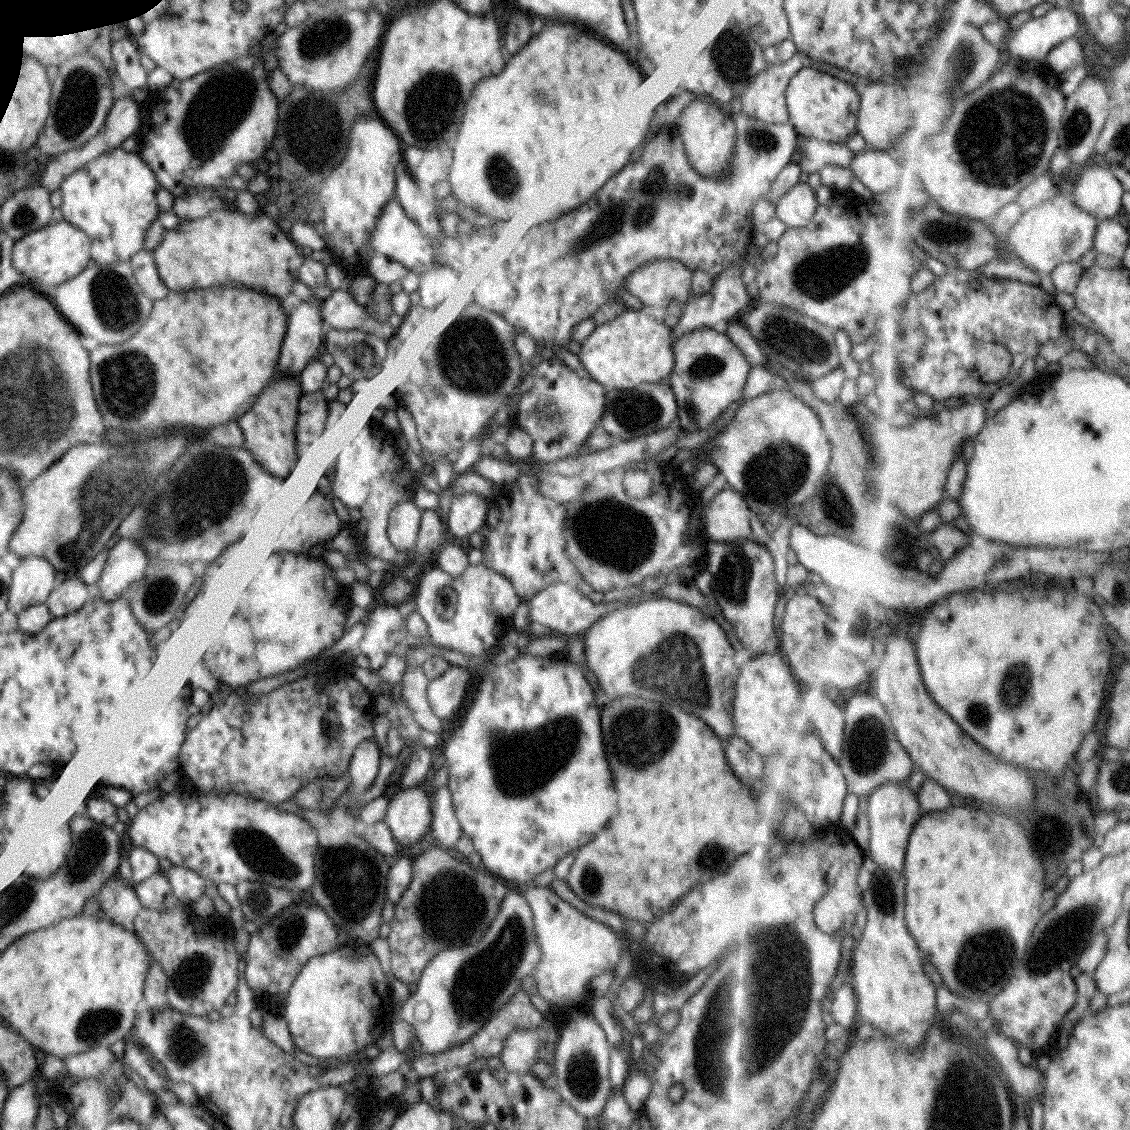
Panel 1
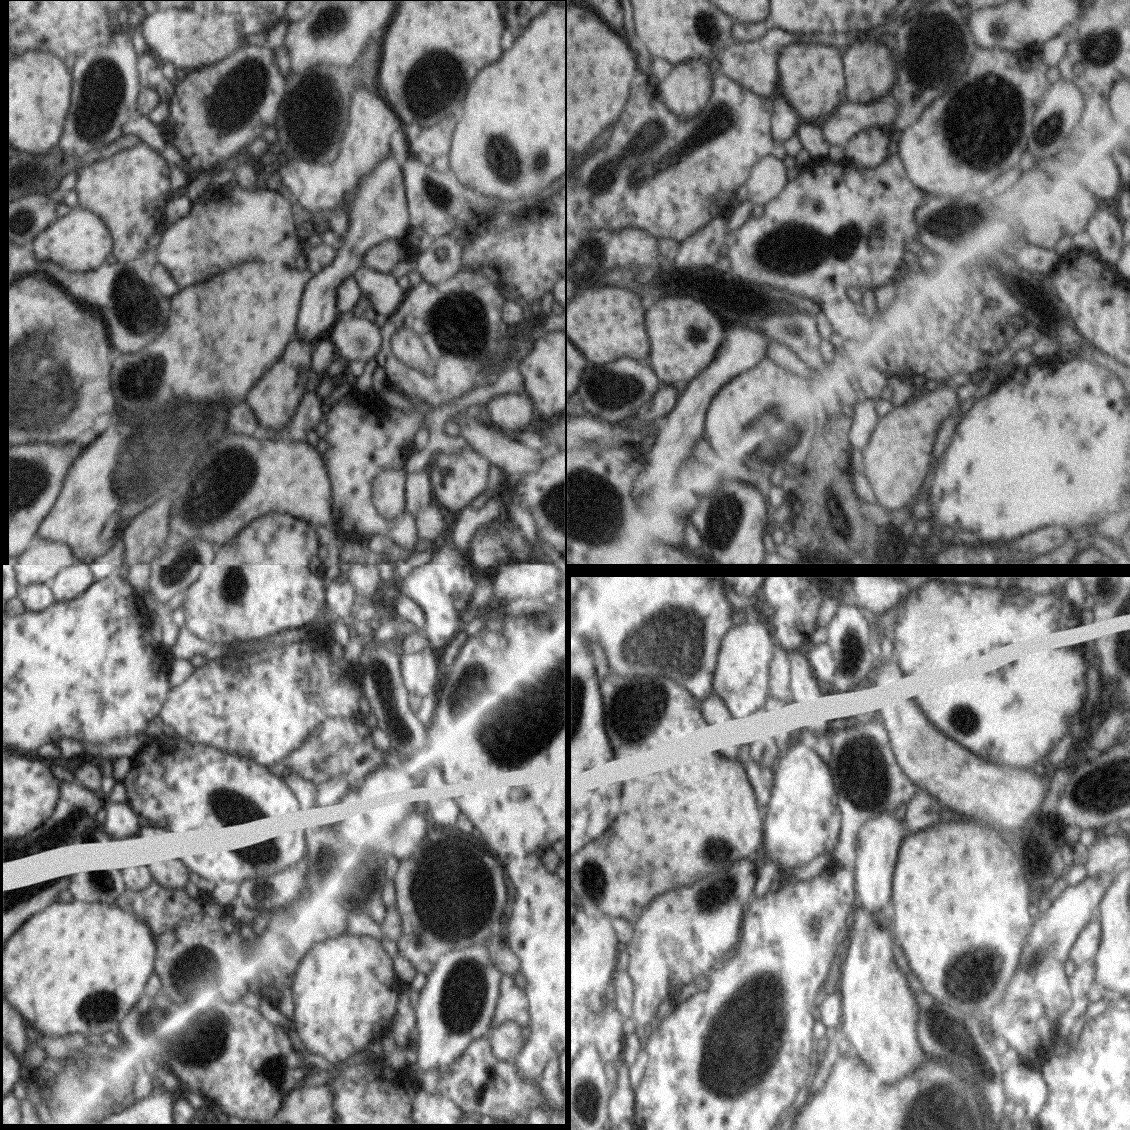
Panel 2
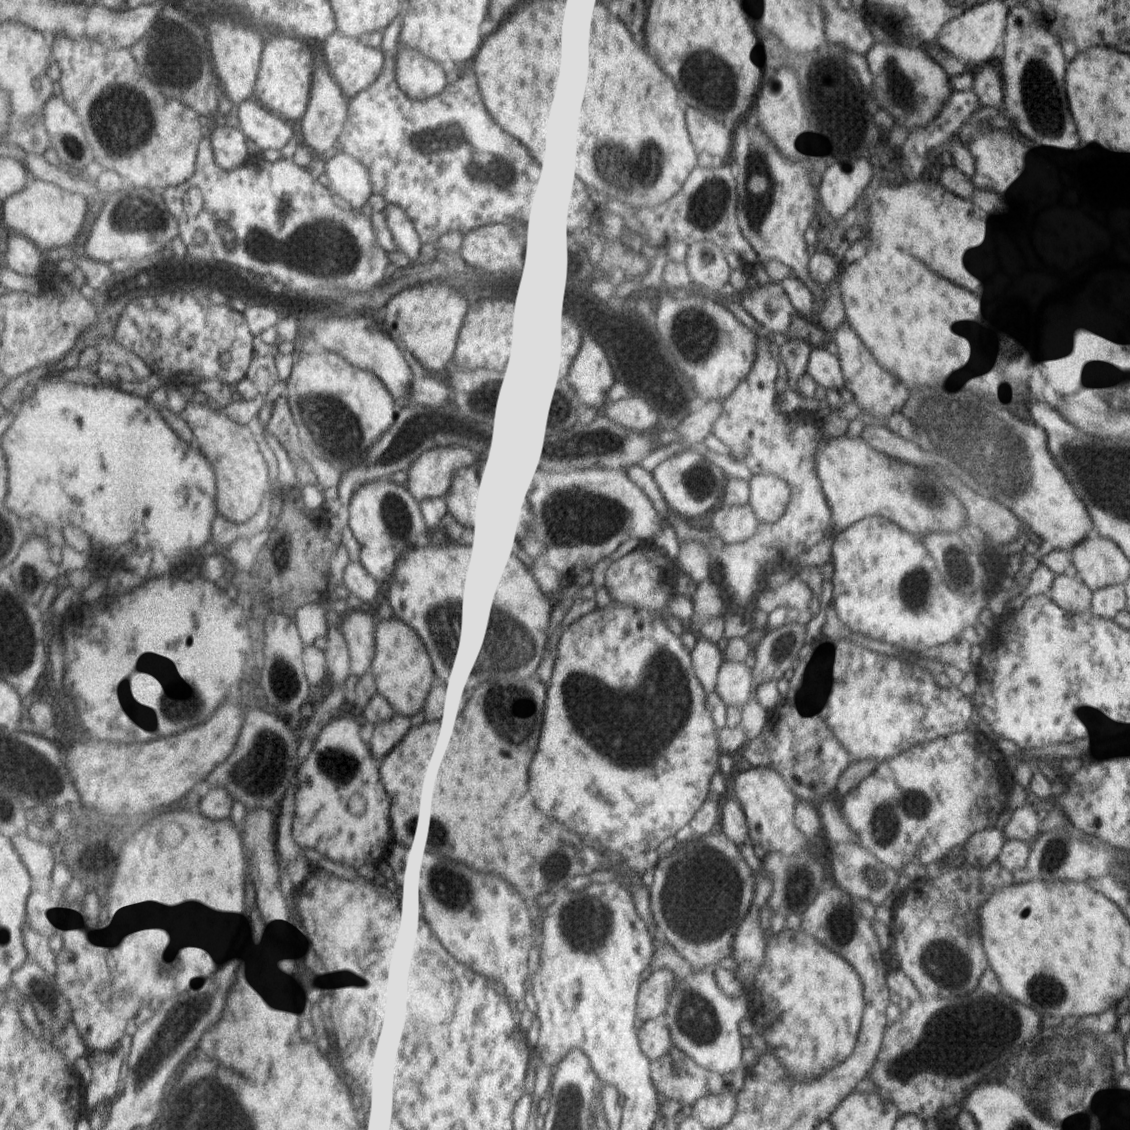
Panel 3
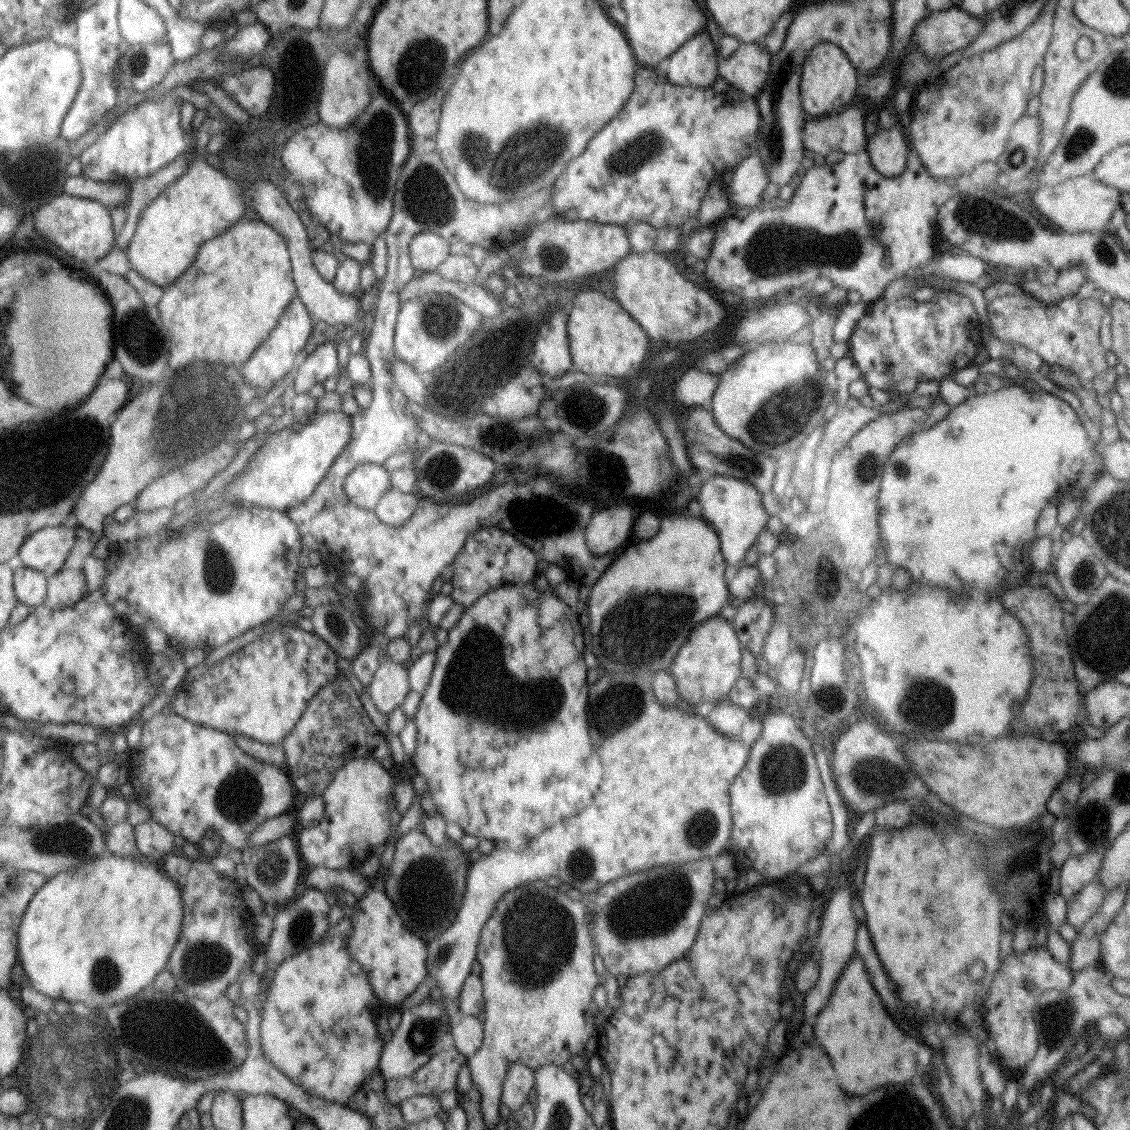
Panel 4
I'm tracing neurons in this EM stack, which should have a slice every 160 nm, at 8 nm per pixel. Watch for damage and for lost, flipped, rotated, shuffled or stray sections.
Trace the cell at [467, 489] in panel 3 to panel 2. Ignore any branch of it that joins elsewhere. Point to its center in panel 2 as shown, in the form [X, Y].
[743, 349]

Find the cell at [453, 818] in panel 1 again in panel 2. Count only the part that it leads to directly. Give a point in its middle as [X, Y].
[445, 810]

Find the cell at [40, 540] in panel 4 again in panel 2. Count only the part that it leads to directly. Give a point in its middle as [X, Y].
[46, 563]

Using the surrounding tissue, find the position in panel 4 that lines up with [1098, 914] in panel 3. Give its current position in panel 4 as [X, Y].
[47, 911]

